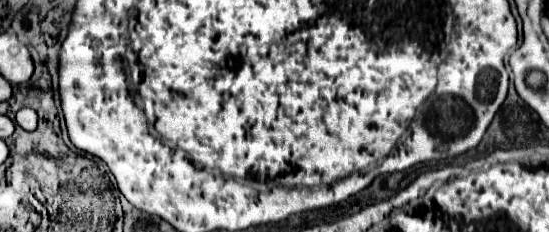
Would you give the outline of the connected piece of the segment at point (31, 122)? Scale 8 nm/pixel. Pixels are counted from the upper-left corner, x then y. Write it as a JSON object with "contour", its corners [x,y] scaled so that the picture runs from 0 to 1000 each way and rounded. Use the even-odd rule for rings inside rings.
{"contour":[[[42,461],[31,478],[31,530],[46,556],[46,565],[64,565],[67,556],[67,478],[56,461]]]}

